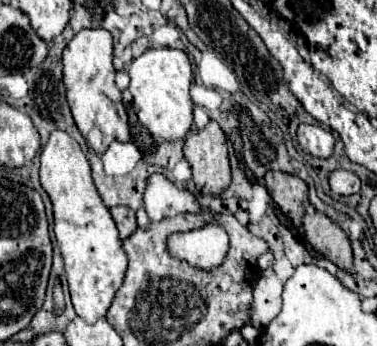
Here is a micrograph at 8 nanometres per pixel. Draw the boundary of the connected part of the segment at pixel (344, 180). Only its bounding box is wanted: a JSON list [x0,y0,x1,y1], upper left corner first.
[329,169,361,195]

